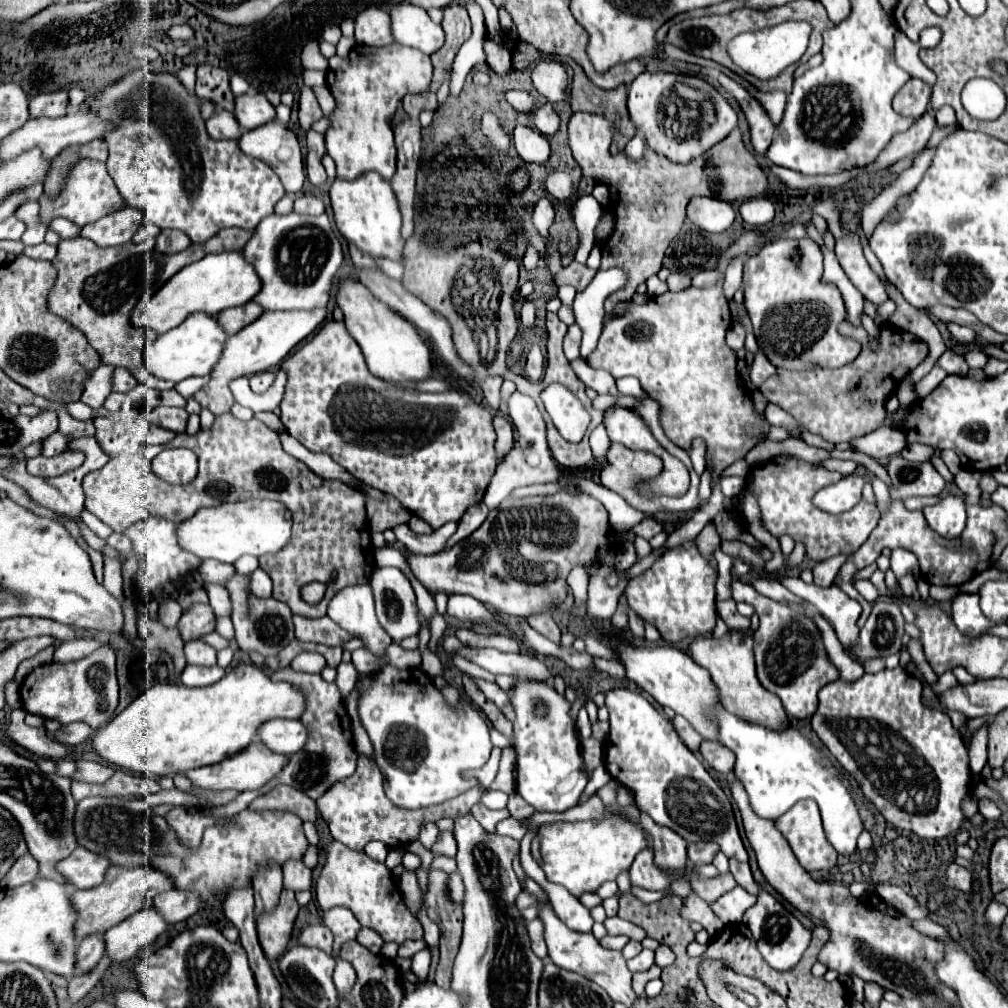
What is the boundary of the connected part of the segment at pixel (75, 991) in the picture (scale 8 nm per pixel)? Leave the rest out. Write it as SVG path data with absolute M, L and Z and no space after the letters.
M106 955L106 957L102 957L102 959L98 961L98 965L96 965L94 969L90 969L88 973L74 975L74 977L70 979L70 985L68 985L68 997L70 997L70 1003L80 1001L88 991L92 991L94 985L100 981L102 973L108 969L110 963L112 963L112 961L110 961L110 957Z

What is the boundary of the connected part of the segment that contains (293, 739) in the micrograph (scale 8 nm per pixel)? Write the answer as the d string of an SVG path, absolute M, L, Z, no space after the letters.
M272 719L262 725L258 739L274 753L292 755L306 745L308 731L300 719Z

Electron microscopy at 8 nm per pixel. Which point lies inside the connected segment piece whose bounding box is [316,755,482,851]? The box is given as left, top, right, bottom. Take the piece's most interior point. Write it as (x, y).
(356, 811)

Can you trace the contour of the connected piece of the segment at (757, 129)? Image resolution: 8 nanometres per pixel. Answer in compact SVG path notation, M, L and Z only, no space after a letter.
M724 73L718 77L718 81L720 81L720 85L724 89L728 89L738 99L740 107L744 109L748 125L750 125L750 131L752 131L752 145L754 145L754 149L758 153L766 153L768 145L772 143L774 131L776 131L776 125L772 125L772 119L766 113L766 109L740 83L736 83L734 79L726 77Z

